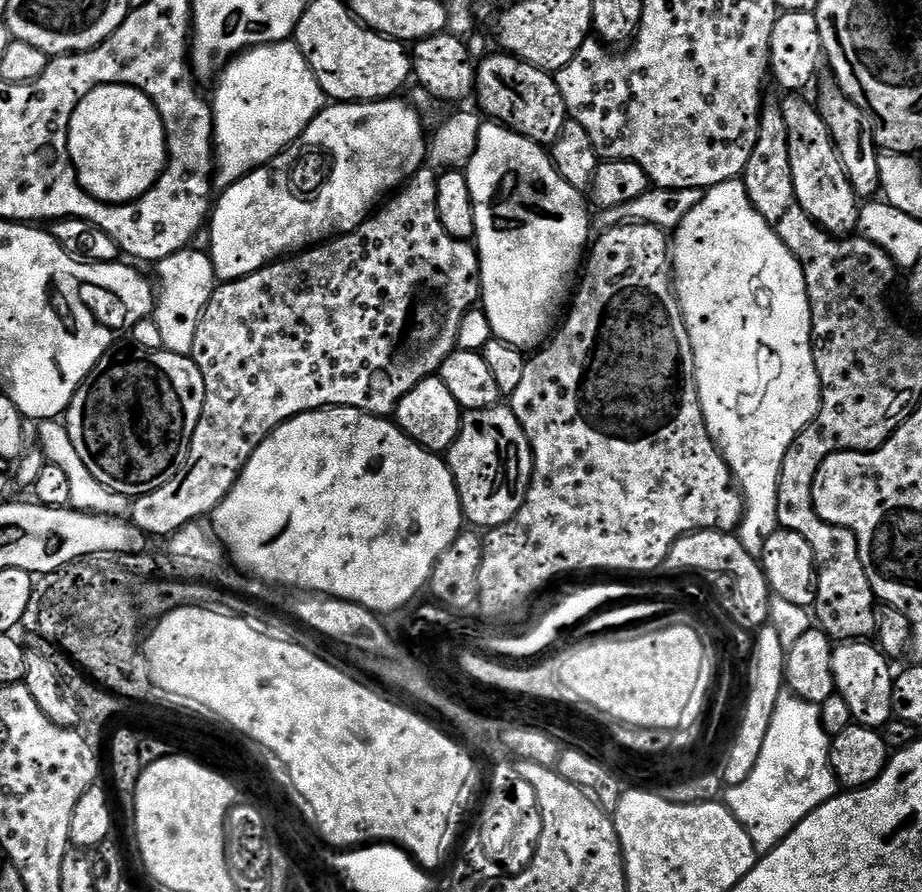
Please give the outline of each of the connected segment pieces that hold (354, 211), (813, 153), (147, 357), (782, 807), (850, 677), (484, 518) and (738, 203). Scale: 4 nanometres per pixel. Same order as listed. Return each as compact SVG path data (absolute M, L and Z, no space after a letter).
M389 98L386 100L365 100L363 102L329 103L321 108L320 113L310 121L306 126L306 130L302 130L302 134L289 148L285 148L283 152L278 153L269 164L263 164L262 167L253 170L250 175L242 177L238 182L234 182L228 188L223 189L210 212L210 228L212 224L210 255L212 265L216 271L217 281L240 280L243 276L254 274L259 268L265 268L268 264L287 257L293 250L304 250L309 246L323 244L337 236L345 236L347 232L352 232L358 226L362 226L364 221L373 215L374 209L385 197L395 193L401 185L411 180L413 174L419 168L425 167L426 132L424 136L424 124L420 121L419 114L406 101L400 99Z
M788 94L783 98L794 194L802 210L806 210L814 223L831 232L833 236L847 237L857 231L860 222L858 197L842 166L840 155L836 153L830 130L826 122L822 122L820 111L811 99L803 100L805 97L800 94Z
M137 347L131 351L116 350L99 360L70 402L66 427L74 450L78 450L92 477L118 494L135 498L166 486L166 482L182 470L198 418L202 418L206 386L202 382L202 370L198 370L191 356L163 350L147 352L145 348Z
M787 690L780 693L762 754L750 770L750 778L741 784L725 787L722 803L750 834L757 853L773 852L788 835L818 806L837 795L836 776L830 766L830 737L820 721L820 705L811 704Z
M840 642L832 649L834 682L839 696L846 700L855 723L880 730L893 719L892 682L894 668L887 656L872 642Z
M511 407L464 412L458 438L447 450L446 463L456 483L464 519L473 529L497 528L522 510L532 486L532 447Z
M737 178L730 182L722 182L718 186L707 189L704 192L702 202L686 218L682 218L680 227L675 229L670 240L670 255L672 258L672 271L676 297L682 310L682 318L686 322L686 334L690 334L690 346L694 350L694 366L696 367L696 385L698 386L698 398L702 406L702 414L706 422L706 430L716 441L716 448L724 455L724 461L728 463L728 469L732 472L734 483L740 489L740 495L744 498L744 516L740 520L738 535L742 546L750 555L759 557L764 553L766 540L780 527L778 522L778 482L782 462L786 458L786 450L802 434L802 430L818 414L820 409L820 375L814 366L814 354L812 353L812 311L810 310L810 298L806 290L806 278L798 258L790 254L790 250L780 241L778 234L758 214L758 210L750 202L748 191L743 179Z

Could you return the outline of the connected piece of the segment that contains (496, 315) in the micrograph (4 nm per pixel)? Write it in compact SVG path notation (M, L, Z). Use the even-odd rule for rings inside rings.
M495 122L481 123L476 149L466 165L466 175L474 202L474 247L480 253L480 295L484 313L490 318L492 335L521 350L539 349L553 335L562 316L552 304L569 295L567 276L575 272L577 275L585 259L590 244L589 205L581 192L558 174L551 155L541 145Z

